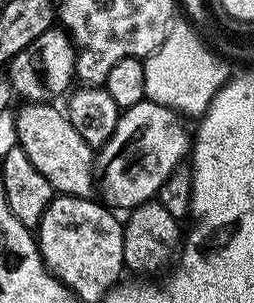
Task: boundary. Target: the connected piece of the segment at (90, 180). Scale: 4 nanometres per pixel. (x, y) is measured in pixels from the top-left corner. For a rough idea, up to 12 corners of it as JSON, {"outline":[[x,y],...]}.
{"outline":[[57,105],[17,107],[18,145],[59,195],[96,190],[95,147]]}

